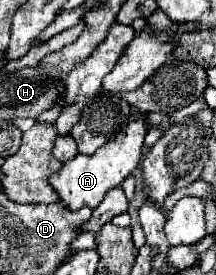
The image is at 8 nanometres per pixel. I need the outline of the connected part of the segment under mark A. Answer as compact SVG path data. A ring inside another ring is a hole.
M130 117L128 127L118 133L118 137L110 137L110 141L106 145L102 145L102 149L98 149L94 155L86 157L86 155L76 155L72 161L68 161L66 165L60 167L60 171L56 171L48 183L50 187L58 193L58 199L70 209L70 211L78 211L80 207L88 205L88 207L96 207L102 197L122 185L122 181L136 169L136 165L140 163L142 157L142 145L144 145L144 135L146 135L148 127L144 121L138 121L134 117Z

